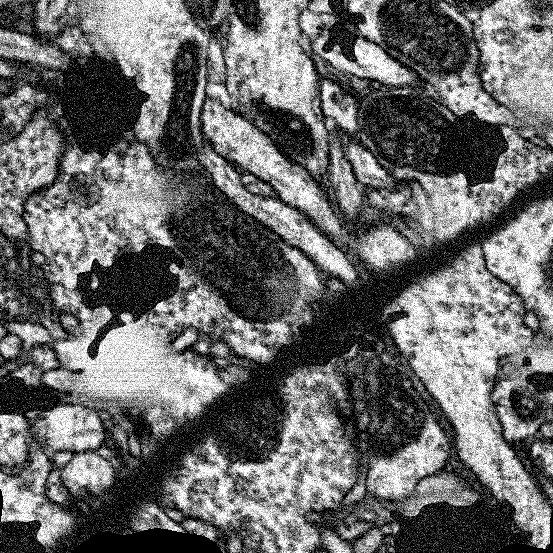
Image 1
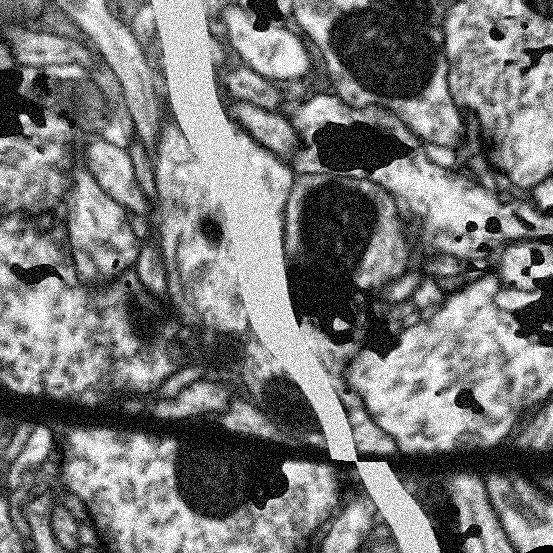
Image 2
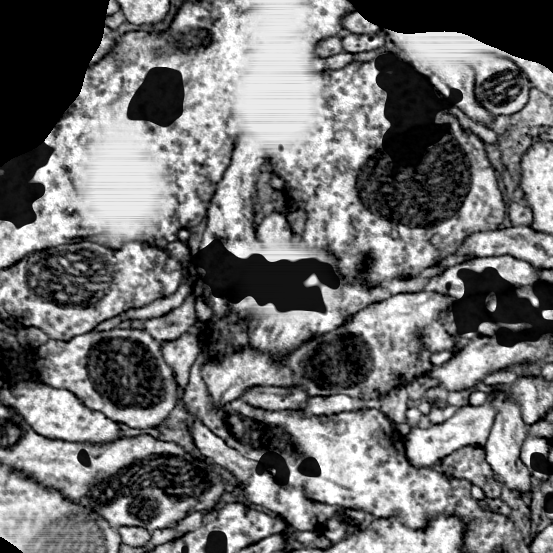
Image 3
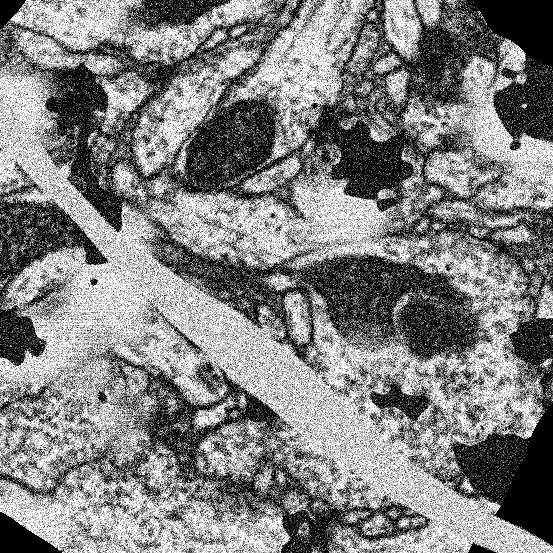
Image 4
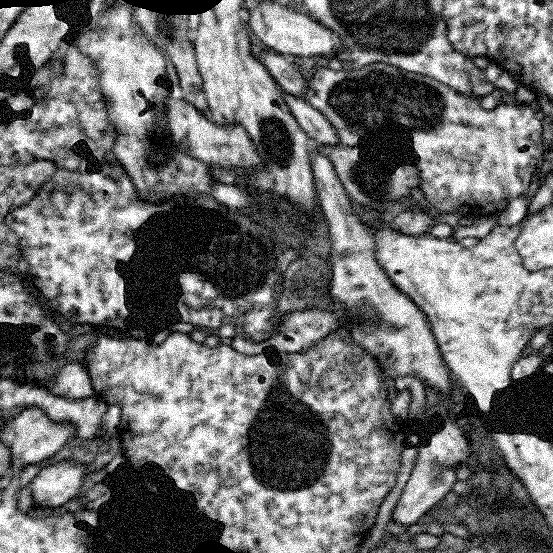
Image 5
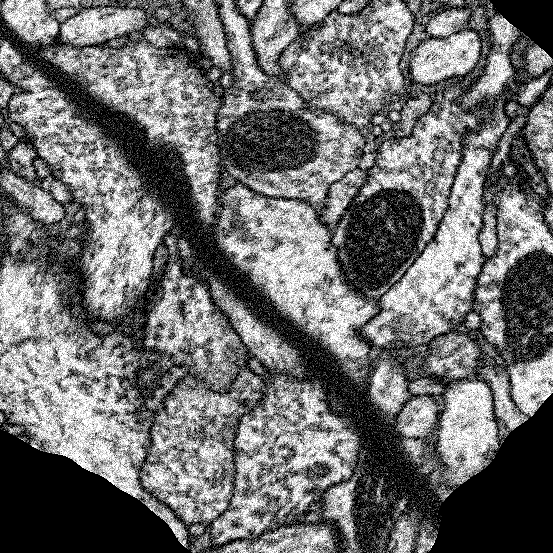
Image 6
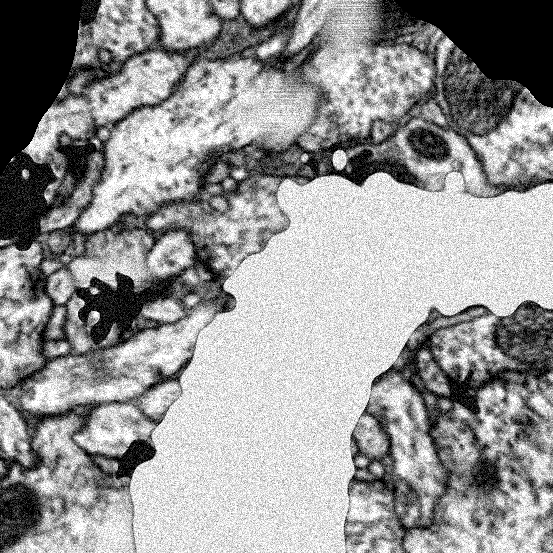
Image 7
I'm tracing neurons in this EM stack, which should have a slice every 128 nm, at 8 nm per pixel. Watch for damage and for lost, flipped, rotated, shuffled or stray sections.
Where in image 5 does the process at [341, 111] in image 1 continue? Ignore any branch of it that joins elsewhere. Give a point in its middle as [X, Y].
[284, 73]

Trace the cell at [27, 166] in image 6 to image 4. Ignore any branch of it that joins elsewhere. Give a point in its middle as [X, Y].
[376, 525]

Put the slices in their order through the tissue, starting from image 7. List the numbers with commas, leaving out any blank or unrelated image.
7, 3, 4, 6, 2, 5, 1

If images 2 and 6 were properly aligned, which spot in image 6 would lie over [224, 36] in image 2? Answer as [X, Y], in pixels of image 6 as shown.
[443, 438]

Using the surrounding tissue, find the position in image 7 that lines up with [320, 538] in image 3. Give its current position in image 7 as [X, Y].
[244, 147]

